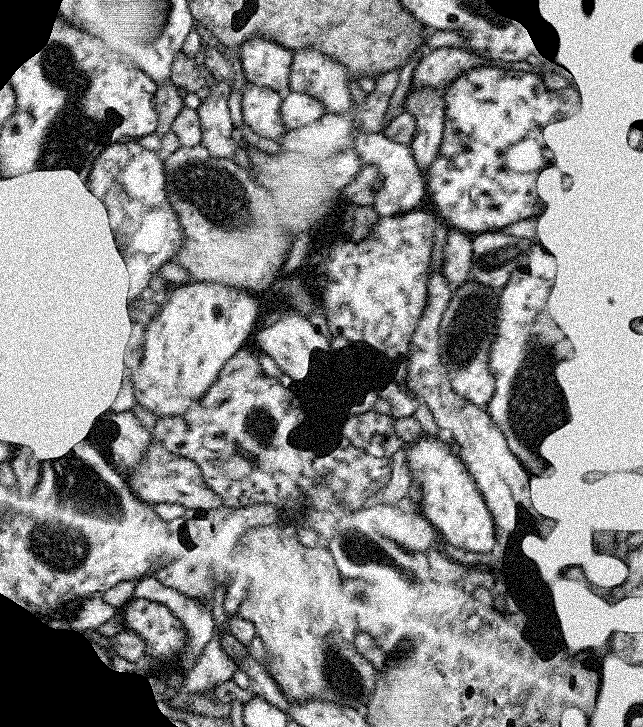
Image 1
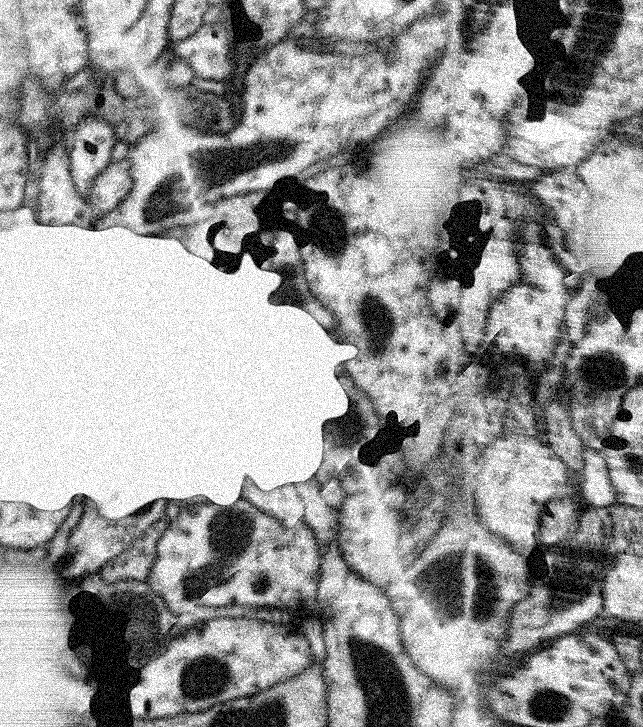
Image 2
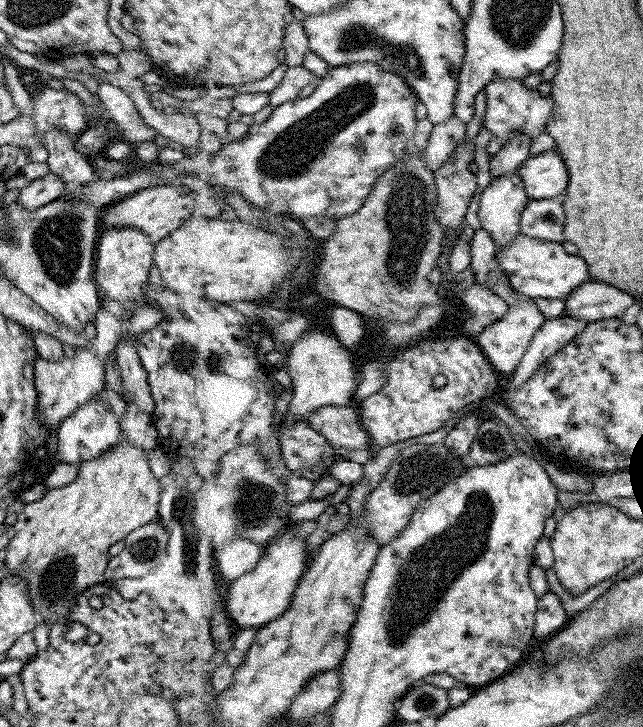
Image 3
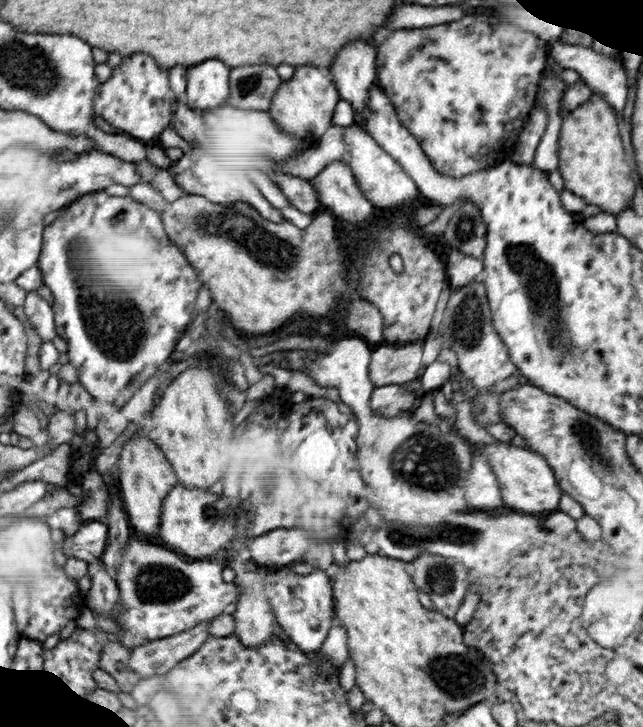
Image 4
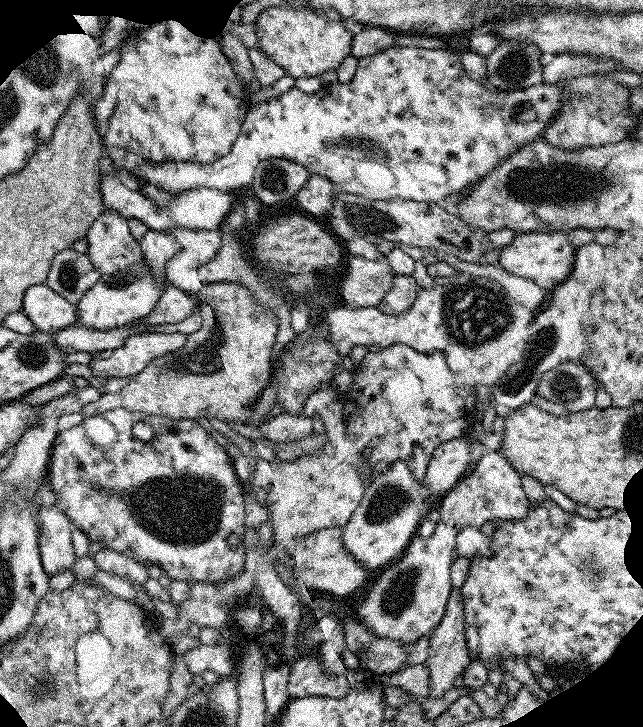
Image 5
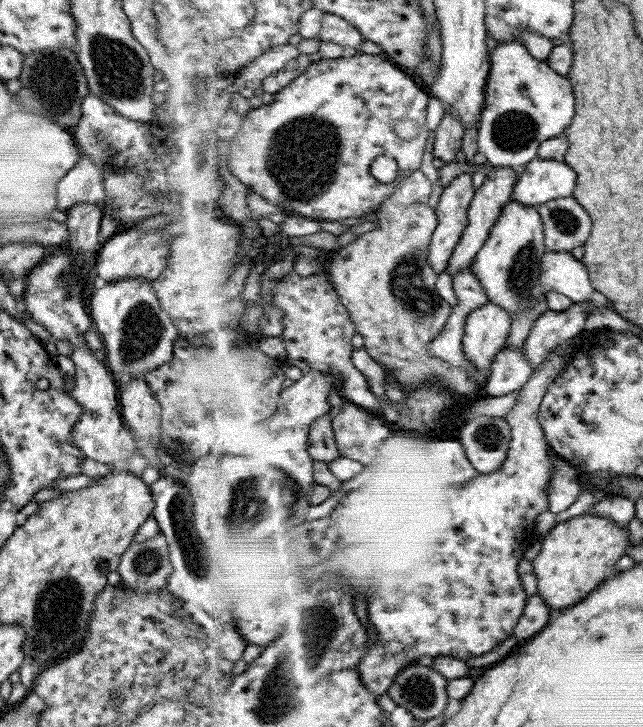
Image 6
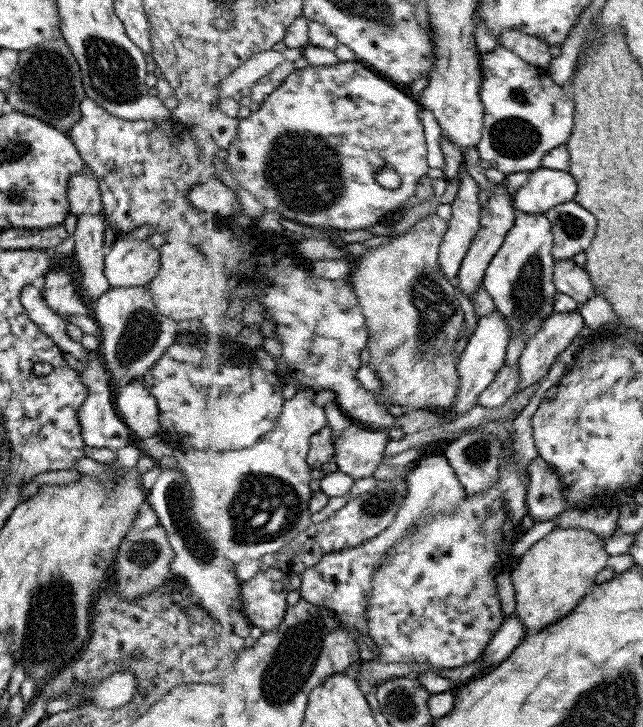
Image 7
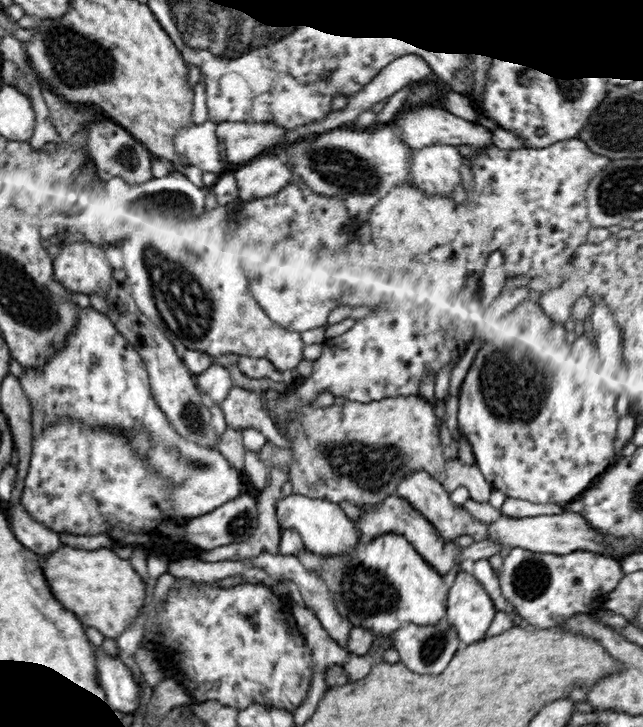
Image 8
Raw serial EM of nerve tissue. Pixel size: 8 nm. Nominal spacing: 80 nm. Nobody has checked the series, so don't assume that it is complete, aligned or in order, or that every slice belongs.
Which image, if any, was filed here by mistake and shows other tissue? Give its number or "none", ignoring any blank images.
2

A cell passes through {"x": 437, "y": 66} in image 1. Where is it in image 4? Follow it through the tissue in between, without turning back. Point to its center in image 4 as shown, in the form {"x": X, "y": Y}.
{"x": 355, "y": 68}

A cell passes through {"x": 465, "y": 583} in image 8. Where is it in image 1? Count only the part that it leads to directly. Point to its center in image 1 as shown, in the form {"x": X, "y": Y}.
{"x": 269, "y": 64}

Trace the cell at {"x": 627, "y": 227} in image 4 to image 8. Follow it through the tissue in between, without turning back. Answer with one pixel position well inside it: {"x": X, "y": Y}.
{"x": 43, "y": 543}

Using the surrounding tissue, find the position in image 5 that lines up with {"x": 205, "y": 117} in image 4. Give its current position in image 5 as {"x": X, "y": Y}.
{"x": 68, "y": 330}

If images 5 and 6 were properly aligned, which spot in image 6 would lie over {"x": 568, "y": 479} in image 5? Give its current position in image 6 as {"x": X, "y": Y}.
{"x": 72, "y": 502}

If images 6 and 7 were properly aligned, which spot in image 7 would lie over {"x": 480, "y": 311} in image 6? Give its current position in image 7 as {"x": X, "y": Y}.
{"x": 489, "y": 314}

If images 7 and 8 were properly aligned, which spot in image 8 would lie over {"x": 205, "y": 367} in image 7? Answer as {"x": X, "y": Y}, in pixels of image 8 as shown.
{"x": 316, "y": 254}

